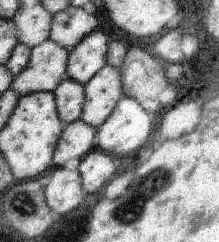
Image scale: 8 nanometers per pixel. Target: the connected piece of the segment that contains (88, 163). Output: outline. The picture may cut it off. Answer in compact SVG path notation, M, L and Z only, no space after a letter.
M94 148L80 160L77 168L83 178L83 187L86 192L98 192L122 171L118 170L114 156L100 148Z

